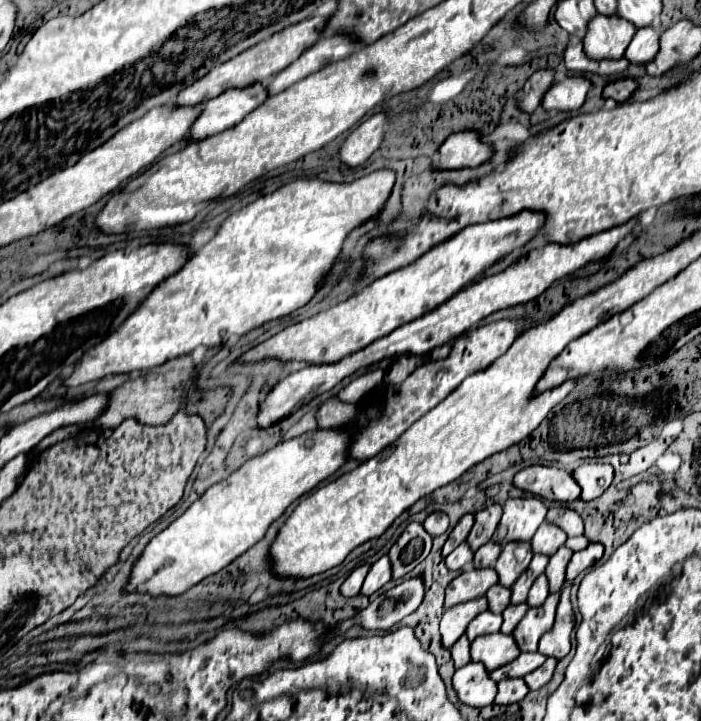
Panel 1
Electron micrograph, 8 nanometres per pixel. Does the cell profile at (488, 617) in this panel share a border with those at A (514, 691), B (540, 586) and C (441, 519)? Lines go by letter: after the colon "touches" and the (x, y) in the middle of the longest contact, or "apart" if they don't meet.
A: apart
B: apart
C: apart

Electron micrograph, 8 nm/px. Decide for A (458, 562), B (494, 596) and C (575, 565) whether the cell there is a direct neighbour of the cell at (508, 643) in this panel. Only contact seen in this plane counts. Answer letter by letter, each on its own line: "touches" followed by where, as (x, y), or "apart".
A: apart
B: apart
C: apart

